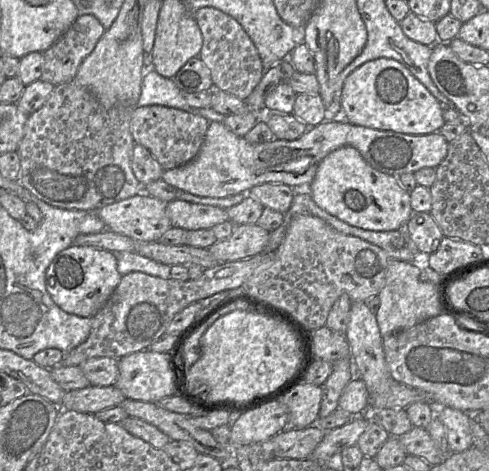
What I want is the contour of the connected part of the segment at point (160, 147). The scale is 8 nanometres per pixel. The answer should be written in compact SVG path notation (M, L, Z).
M149 105L134 107L130 128L134 142L145 147L166 171L184 165L197 156L210 122L203 116L181 109Z

